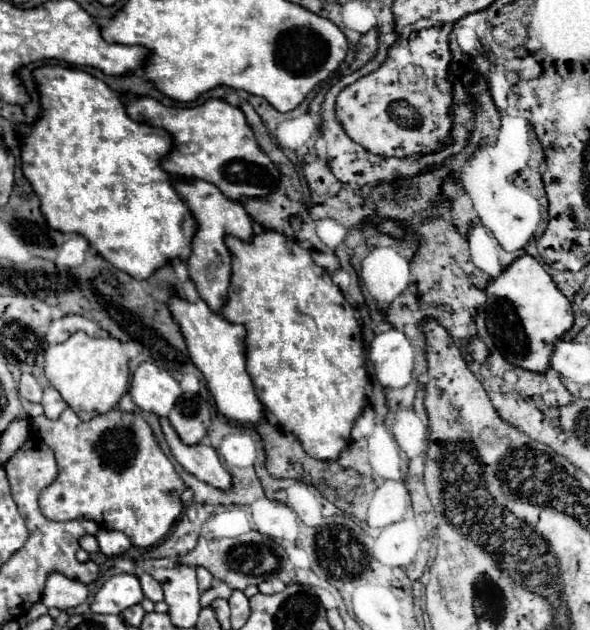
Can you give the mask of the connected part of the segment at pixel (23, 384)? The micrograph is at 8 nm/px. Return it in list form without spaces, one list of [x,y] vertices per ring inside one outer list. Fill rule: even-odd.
[[[23,373],[21,375],[21,381],[19,381],[19,395],[27,401],[35,401],[39,403],[41,401],[41,395],[43,395],[43,387],[39,385],[39,381],[29,375],[29,373]]]

